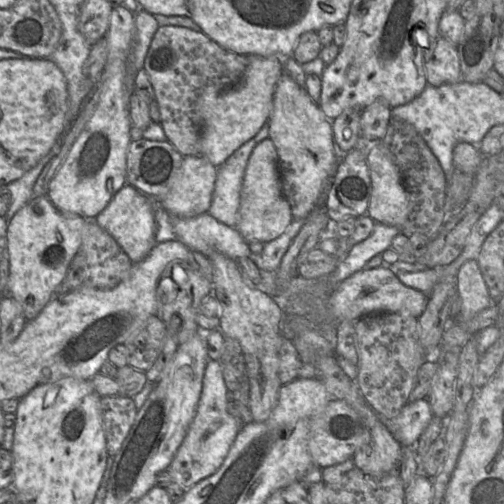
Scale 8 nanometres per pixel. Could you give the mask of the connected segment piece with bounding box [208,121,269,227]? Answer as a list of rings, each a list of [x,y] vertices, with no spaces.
[[[268,121],[254,137],[235,150],[217,168],[217,175],[208,213],[219,222],[236,227],[239,221],[240,192],[246,166],[254,147],[269,137]]]

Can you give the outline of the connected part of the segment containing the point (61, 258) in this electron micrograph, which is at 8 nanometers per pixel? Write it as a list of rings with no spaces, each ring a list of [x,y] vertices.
[[[48,196],[31,198],[9,220],[6,233],[6,253],[9,258],[7,294],[17,300],[27,321],[34,319],[53,299],[54,289],[63,280],[70,263],[78,252],[82,241],[82,229],[86,218],[58,210]]]

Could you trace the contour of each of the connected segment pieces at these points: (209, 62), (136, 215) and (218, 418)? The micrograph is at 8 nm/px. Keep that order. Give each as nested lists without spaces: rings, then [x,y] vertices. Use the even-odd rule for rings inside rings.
[[[164,25],[160,26],[159,29],[156,31],[153,40],[150,44],[149,50],[147,52],[145,61],[144,61],[144,71],[152,85],[153,91],[154,91],[154,98],[157,102],[158,108],[160,110],[161,114],[161,125],[165,131],[167,140],[172,143],[172,145],[183,155],[201,155],[201,132],[200,127],[198,125],[198,117],[197,117],[197,103],[199,100],[199,97],[201,96],[202,92],[205,88],[209,86],[217,86],[222,89],[230,87],[238,83],[242,76],[244,75],[244,72],[249,64],[250,57],[246,55],[237,54],[234,52],[231,52],[223,47],[221,47],[219,44],[217,44],[215,41],[210,39],[207,35],[205,35],[201,31],[192,30],[186,27],[182,26],[175,26],[175,25]]]
[[[126,183],[94,219],[128,255],[132,263],[143,260],[156,244],[153,205],[149,197]]]
[[[209,360],[204,372],[196,413],[182,443],[166,469],[172,477],[172,482],[189,489],[214,474],[222,465],[240,430],[237,419],[227,411],[227,392],[221,360]]]

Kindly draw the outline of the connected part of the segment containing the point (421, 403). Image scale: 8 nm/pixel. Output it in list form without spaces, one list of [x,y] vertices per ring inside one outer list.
[[[418,399],[408,402],[397,416],[387,420],[386,427],[402,446],[412,447],[433,417],[428,399]]]

